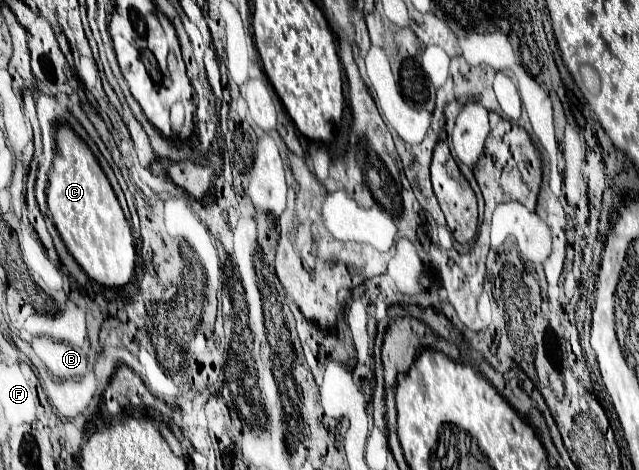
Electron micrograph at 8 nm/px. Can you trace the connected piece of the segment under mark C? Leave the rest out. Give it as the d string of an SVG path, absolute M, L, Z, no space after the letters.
M70 125L56 131L56 157L46 193L52 221L86 275L106 287L126 285L132 279L136 259L130 225L100 163Z

